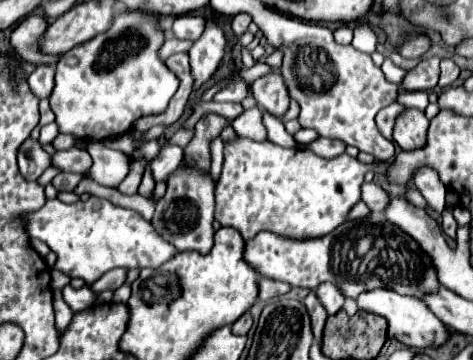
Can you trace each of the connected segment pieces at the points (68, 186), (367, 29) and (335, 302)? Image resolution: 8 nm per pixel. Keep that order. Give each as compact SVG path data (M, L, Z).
M60 173L54 177L52 185L58 189L58 191L74 191L74 187L80 183L82 175L78 173Z
M368 21L356 23L352 47L362 51L362 53L374 53L376 51L376 33Z
M320 283L316 287L316 295L320 297L320 301L326 307L328 315L338 313L342 309L342 305L344 305L344 295L334 283Z

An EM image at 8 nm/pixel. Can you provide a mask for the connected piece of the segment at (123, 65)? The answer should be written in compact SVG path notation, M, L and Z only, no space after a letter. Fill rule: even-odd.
M126 11L116 15L108 31L96 35L88 43L70 49L68 55L64 55L56 65L56 85L50 95L50 107L56 115L56 125L60 133L68 133L78 139L108 139L126 133L138 117L162 113L178 87L176 75L172 75L164 61L158 59L158 49L162 41L164 31L156 15Z

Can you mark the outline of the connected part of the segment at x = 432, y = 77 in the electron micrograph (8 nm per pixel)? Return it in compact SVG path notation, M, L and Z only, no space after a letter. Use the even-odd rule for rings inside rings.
M430 57L430 59L422 59L418 63L418 67L406 71L404 79L402 79L402 87L406 91L418 91L418 89L434 89L438 83L438 75L440 75L440 67L438 67L440 59L438 57Z

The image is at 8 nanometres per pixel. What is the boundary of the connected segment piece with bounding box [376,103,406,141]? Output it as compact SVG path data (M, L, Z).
M392 103L388 107L384 107L378 115L376 115L376 125L380 129L380 133L392 141L392 129L394 129L394 123L398 119L400 113L404 113L406 107L402 103Z

